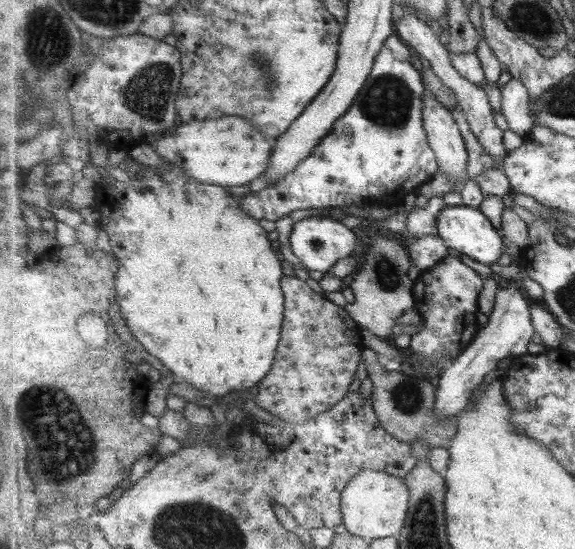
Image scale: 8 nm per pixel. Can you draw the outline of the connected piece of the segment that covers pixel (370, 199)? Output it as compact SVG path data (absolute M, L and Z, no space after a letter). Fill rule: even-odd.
M398 34L388 36L386 42L384 42L384 48L380 50L380 54L376 56L374 60L374 66L372 66L372 72L368 78L368 82L364 86L363 90L357 94L354 104L352 104L351 109L337 121L337 124L332 127L331 133L329 136L323 138L323 141L320 143L319 148L316 148L315 152L312 153L312 156L305 158L301 163L299 168L287 174L283 180L279 180L279 184L275 186L269 186L263 191L247 194L245 197L241 198L239 206L241 210L245 212L248 216L256 219L266 219L271 220L273 223L282 220L284 216L288 216L290 212L294 210L309 210L315 208L328 208L331 207L344 207L344 206L354 206L364 207L367 205L373 206L392 206L393 204L400 202L404 196L408 194L416 194L416 192L422 188L428 181L431 181L436 172L439 171L440 161L436 156L435 150L430 146L427 130L425 129L423 123L423 94L426 92L425 84L423 80L423 73L418 72L412 64L412 50L406 46L406 42L399 37Z

